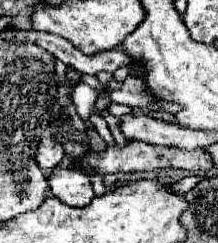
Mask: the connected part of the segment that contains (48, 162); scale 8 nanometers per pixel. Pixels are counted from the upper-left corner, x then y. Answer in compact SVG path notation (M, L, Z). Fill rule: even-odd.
M43 137L41 145L37 147L37 155L35 155L35 161L41 167L41 171L45 175L49 175L53 171L53 167L61 165L63 159L65 159L63 145L57 143L53 137Z

